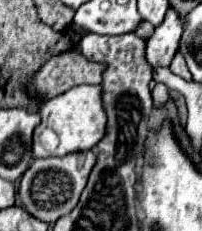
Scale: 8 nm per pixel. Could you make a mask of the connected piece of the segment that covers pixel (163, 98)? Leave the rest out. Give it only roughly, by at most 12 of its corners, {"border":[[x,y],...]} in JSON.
{"border":[[157,83],[151,90],[153,106],[162,107],[169,98],[168,88]]}

